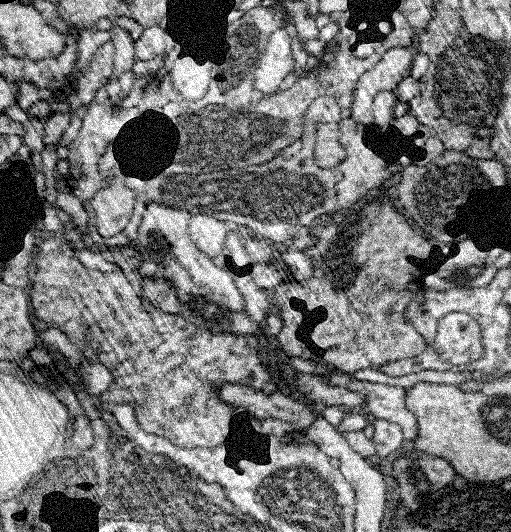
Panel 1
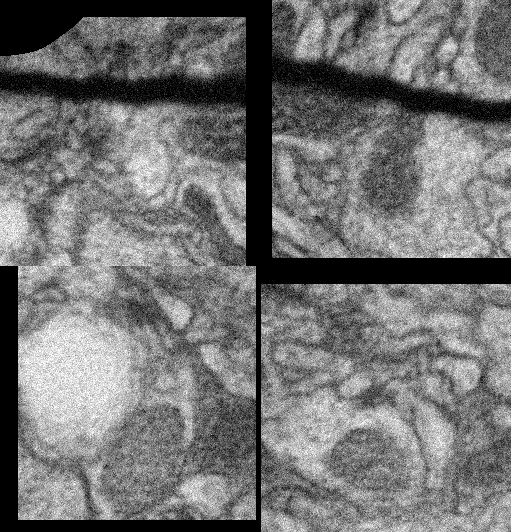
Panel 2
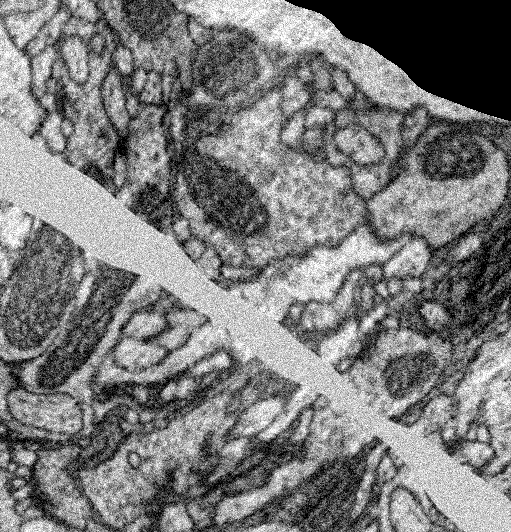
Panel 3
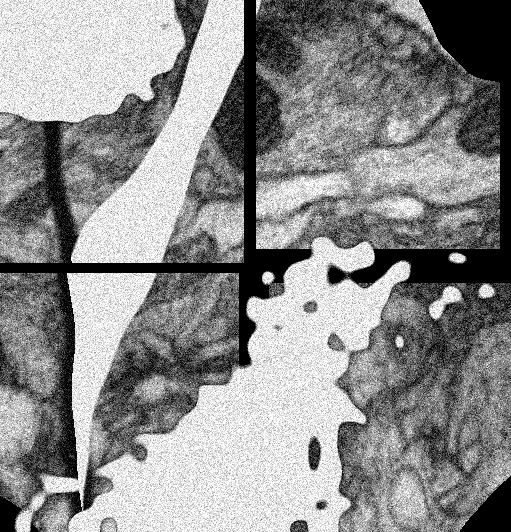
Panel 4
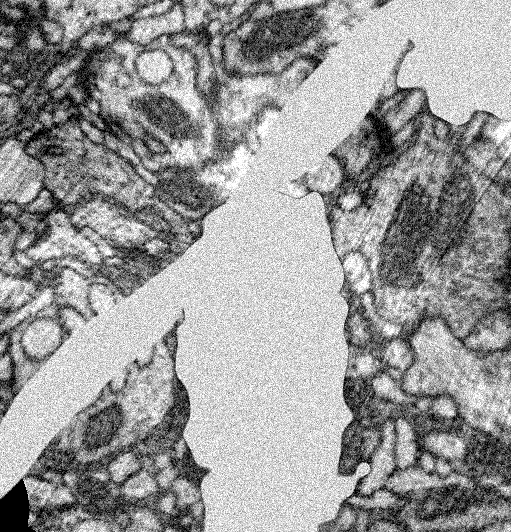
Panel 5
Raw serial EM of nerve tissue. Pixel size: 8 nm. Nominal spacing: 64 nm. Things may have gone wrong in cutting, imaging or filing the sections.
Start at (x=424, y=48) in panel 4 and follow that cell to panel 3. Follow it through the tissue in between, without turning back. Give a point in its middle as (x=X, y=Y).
(x=344, y=86)

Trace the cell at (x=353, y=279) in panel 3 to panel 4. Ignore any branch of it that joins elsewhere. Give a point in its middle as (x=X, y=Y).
(x=261, y=238)

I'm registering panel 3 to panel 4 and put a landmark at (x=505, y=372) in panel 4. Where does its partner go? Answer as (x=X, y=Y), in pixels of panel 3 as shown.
(x=501, y=378)

